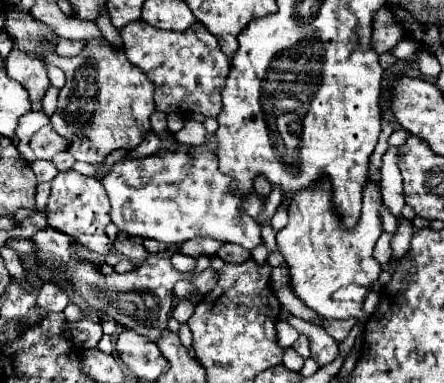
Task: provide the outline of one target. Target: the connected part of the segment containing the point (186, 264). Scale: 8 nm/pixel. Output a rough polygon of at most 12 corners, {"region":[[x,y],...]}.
{"region":[[174,254],[170,260],[180,272],[192,272],[196,258]]}

